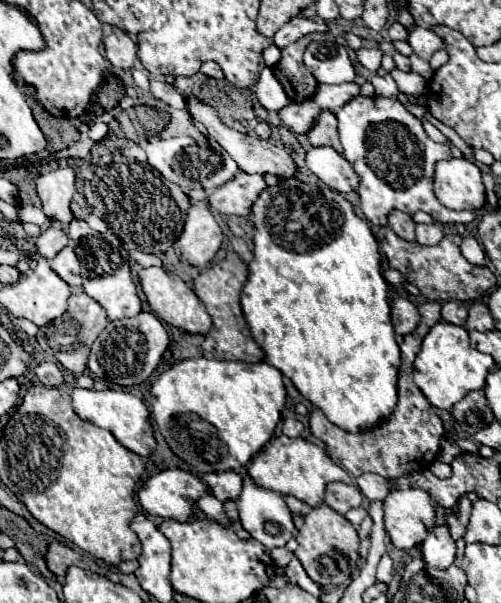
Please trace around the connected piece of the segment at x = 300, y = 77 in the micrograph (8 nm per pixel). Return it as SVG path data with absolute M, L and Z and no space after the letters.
M311 33L291 45L287 45L281 53L281 61L275 65L273 73L275 77L279 79L279 83L283 85L285 93L289 95L291 101L305 101L309 99L315 89L317 89L317 81L313 79L313 75L309 75L309 71L303 67L301 59L303 59L303 51L305 47L311 43L311 41L337 41L341 45L345 45L345 41L341 37L333 37L333 35L327 35L327 33Z

